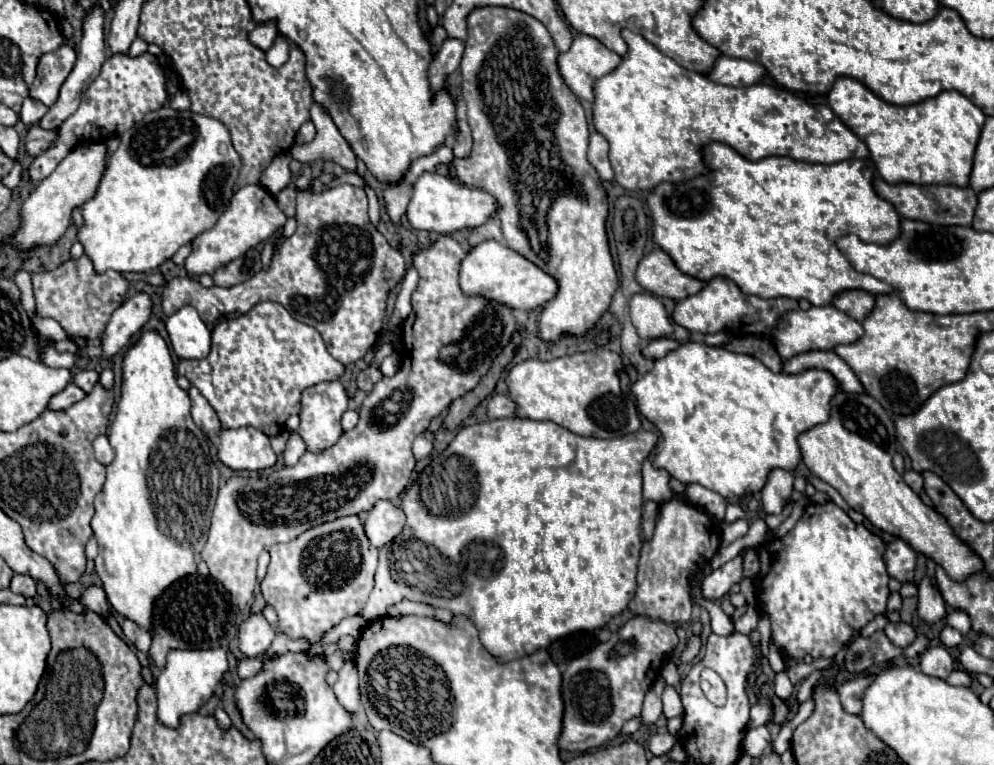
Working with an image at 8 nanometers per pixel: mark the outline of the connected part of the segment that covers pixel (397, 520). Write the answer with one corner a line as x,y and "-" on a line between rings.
378,500
374,508
364,518
364,530
368,540
376,548
384,548
384,544
392,544
396,536
404,530
404,512
400,506
394,506
388,500

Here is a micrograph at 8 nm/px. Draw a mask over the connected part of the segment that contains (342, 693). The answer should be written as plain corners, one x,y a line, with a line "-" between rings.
352,660
344,662
344,666
342,666
342,670
338,674
340,674
340,678
334,684
334,694
340,700
340,704
354,716
362,708
362,704
360,704
360,692
358,692
356,664

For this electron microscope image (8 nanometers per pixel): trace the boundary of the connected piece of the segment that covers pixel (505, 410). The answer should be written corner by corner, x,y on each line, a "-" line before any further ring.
492,396
488,402
488,416
490,418
508,418
516,416
516,402
510,400
510,396

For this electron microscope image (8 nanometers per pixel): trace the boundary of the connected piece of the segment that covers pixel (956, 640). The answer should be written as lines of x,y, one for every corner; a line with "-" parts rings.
944,626
944,630
940,632
940,640
948,648
950,646
958,646
962,642
962,634
956,628
952,628
952,626

